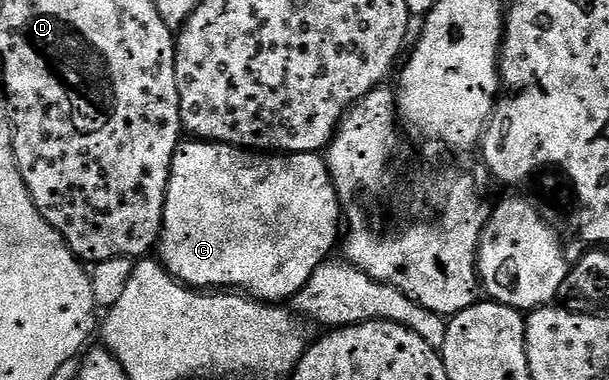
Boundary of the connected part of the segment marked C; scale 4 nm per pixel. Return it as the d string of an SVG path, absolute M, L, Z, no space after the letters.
M190 138L179 143L172 158L162 211L160 260L188 288L237 290L267 304L290 302L318 267L331 259L330 251L340 240L338 227L344 224L341 207L326 161L317 152L263 154Z

